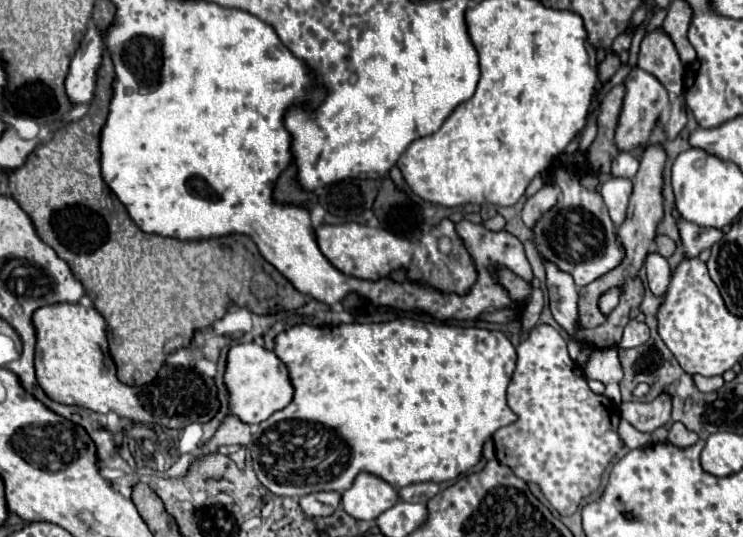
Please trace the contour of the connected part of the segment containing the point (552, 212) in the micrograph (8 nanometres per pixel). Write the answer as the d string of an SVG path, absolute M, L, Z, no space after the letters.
M565 167L555 169L555 183L561 187L561 197L533 227L533 243L541 257L551 259L563 271L571 273L577 287L585 287L595 279L613 271L623 261L623 245L617 241L617 227L613 225L607 205L597 191L585 189L573 171Z

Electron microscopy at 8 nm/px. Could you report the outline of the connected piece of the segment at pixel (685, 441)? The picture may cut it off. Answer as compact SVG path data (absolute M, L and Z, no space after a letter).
M673 423L669 429L669 443L675 447L691 447L697 443L697 433L687 431L681 423Z

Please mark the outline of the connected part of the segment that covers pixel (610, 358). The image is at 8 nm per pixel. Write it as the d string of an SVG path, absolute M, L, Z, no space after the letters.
M615 347L593 351L585 365L585 377L605 383L605 387L607 387L605 397L609 397L615 405L621 403L619 381L623 379L623 376L623 369L619 363L619 351Z

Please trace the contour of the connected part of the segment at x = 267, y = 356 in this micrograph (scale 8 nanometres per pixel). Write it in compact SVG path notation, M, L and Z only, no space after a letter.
M239 343L231 347L225 383L229 389L231 413L249 425L261 423L275 411L281 411L295 395L295 387L291 387L291 377L287 375L287 365L273 351L267 351L257 343Z

